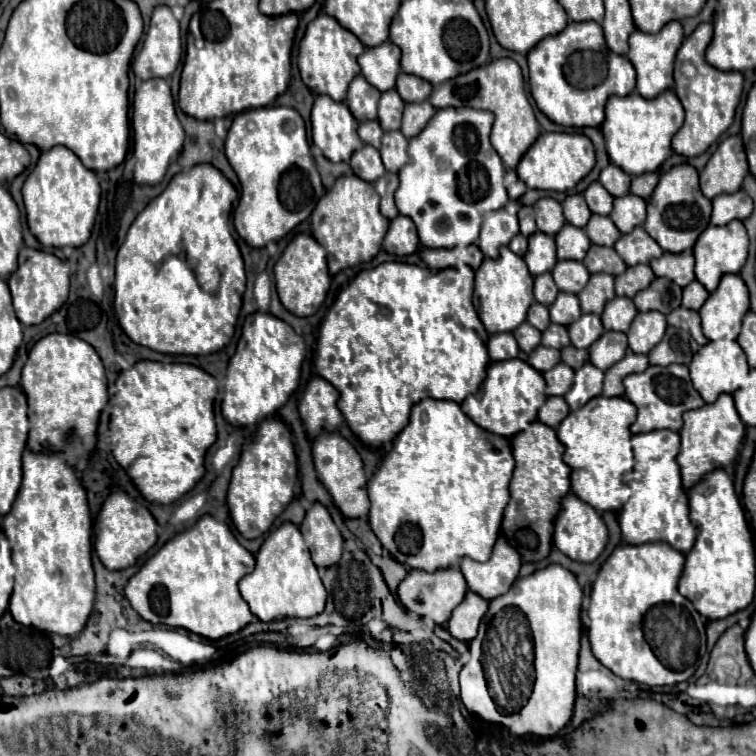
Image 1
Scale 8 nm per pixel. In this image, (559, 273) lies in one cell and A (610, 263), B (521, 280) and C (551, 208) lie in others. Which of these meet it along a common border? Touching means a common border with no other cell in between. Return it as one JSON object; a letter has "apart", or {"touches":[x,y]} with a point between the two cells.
{"A":{"touches":[585,267]},"B":"apart","C":"apart"}

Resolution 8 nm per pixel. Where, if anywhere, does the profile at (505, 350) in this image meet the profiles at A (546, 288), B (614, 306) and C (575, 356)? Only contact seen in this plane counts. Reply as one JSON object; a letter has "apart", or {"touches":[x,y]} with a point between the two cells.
{"A":"apart","B":"apart","C":"apart"}

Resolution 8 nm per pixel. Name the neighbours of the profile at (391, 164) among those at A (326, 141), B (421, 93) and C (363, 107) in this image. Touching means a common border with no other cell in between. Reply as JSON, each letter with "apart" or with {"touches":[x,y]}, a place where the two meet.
{"A":"apart","B":"apart","C":"apart"}

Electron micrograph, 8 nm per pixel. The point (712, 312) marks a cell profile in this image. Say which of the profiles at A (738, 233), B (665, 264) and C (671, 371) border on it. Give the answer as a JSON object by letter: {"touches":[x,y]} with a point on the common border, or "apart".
{"A":{"touches":[721,277]},"B":"apart","C":"apart"}

